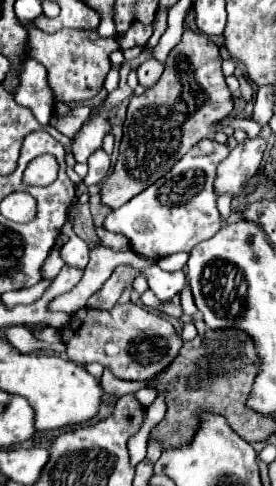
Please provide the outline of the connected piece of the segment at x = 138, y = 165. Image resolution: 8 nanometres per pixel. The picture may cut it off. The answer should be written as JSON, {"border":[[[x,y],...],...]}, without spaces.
{"border":[[[185,23],[183,37],[171,49],[157,85],[139,97],[131,97],[115,169],[101,185],[101,203],[109,209],[117,209],[137,193],[145,191],[191,147],[201,139],[211,137],[215,133],[215,125],[227,119],[231,111],[233,97],[221,73],[219,47],[209,37],[189,29]]]}

